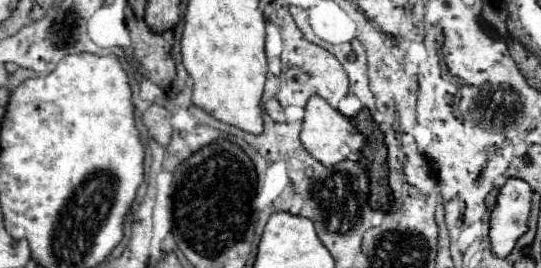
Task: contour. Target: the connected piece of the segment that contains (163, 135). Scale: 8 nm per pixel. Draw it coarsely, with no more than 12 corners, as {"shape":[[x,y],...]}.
{"shape":[[152,105],[142,117],[150,135],[168,145],[172,139],[172,113]]}

